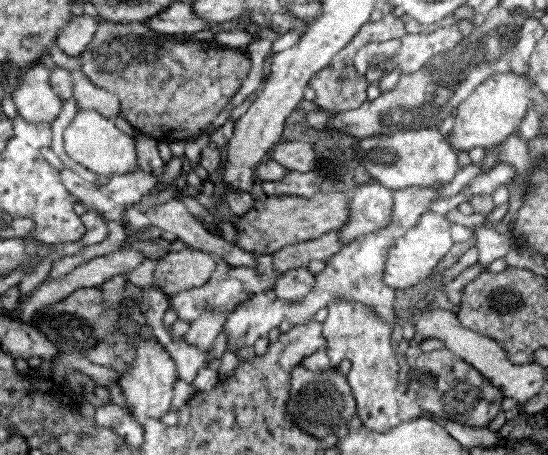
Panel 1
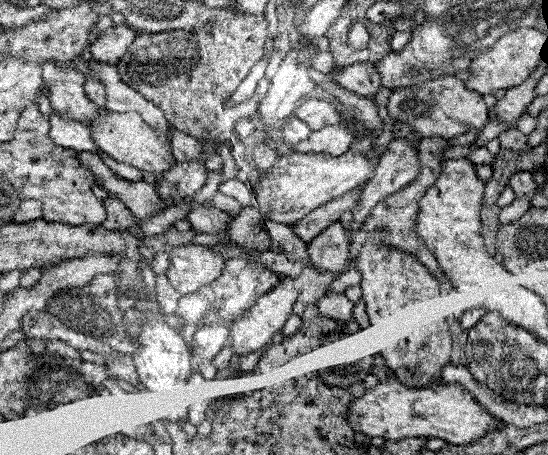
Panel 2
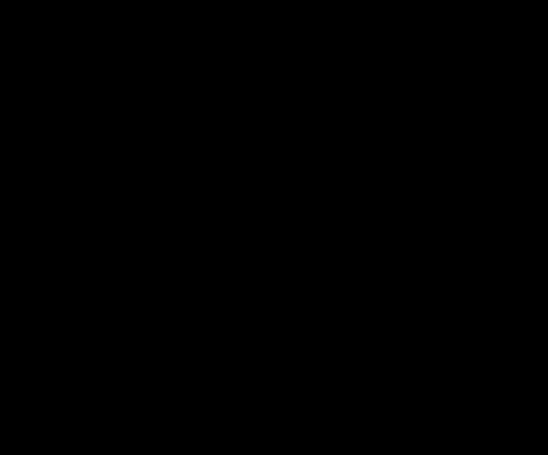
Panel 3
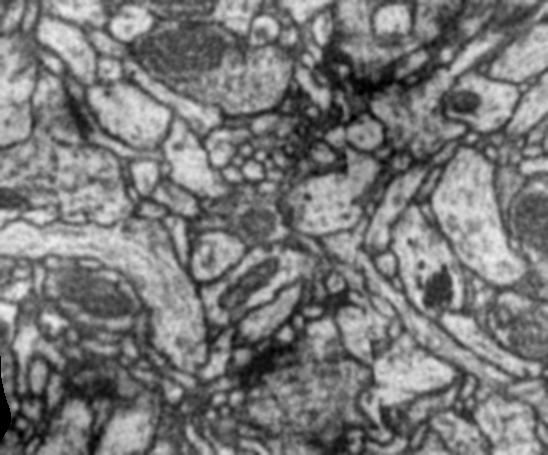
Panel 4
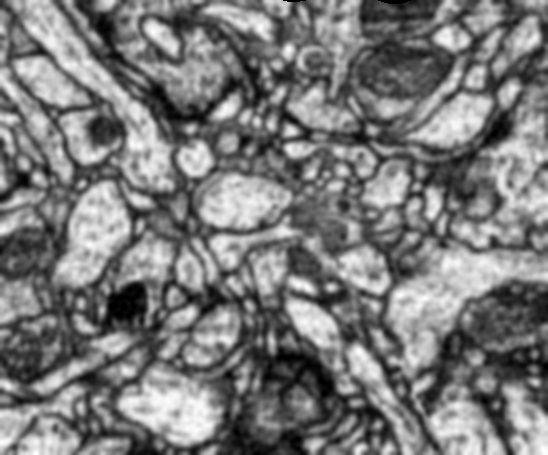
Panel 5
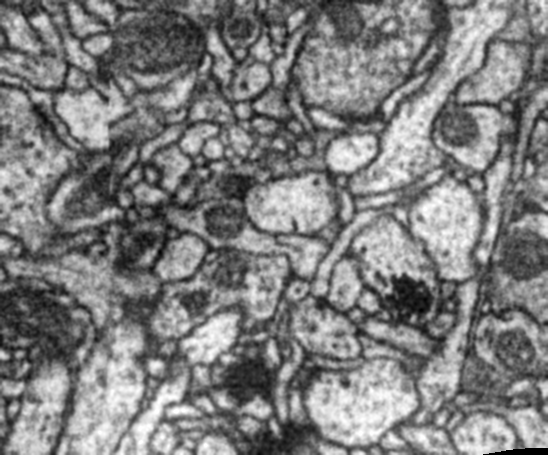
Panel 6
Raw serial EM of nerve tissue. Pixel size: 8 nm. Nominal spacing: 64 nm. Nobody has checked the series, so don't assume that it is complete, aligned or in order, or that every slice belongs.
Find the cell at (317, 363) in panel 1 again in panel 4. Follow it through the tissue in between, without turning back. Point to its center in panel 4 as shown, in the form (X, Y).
(381, 305)

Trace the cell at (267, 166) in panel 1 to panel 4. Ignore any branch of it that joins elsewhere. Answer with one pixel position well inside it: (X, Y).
(321, 152)

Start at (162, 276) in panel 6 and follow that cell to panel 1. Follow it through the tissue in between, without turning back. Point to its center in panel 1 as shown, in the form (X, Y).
(182, 269)

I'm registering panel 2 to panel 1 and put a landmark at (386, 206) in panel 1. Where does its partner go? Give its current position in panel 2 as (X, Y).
(416, 155)

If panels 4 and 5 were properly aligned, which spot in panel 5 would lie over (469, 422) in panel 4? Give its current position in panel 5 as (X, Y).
(83, 453)

